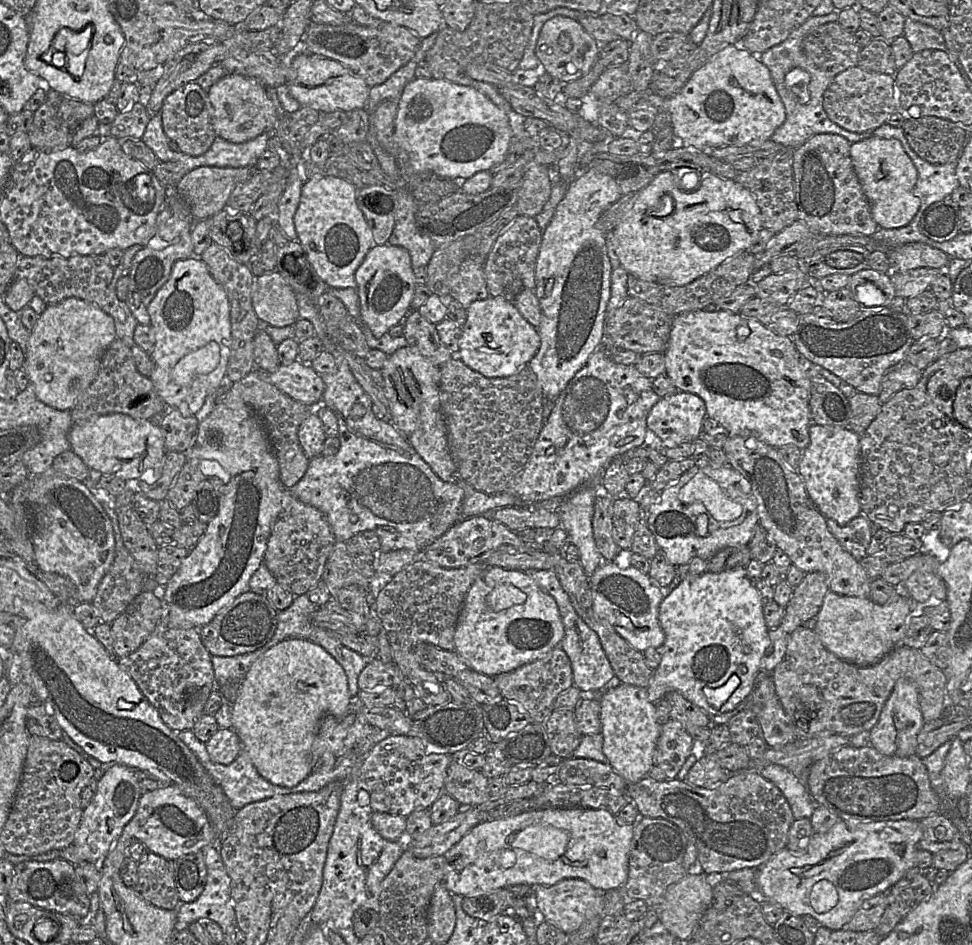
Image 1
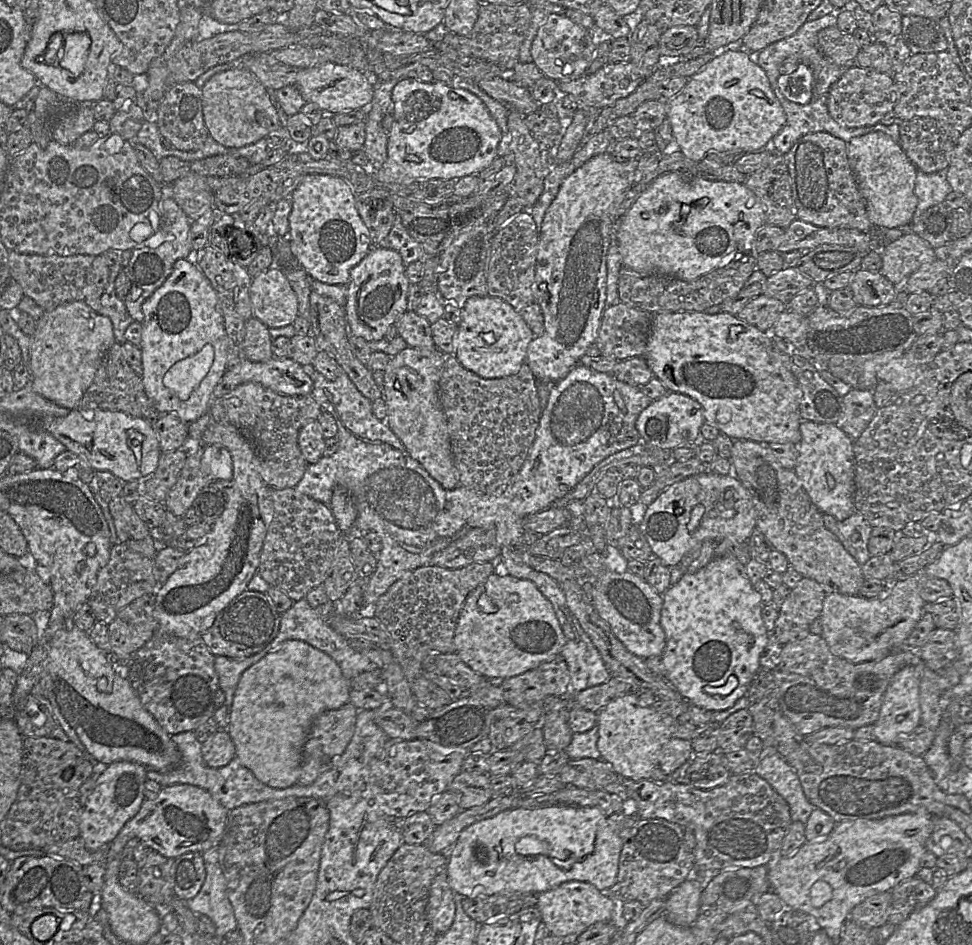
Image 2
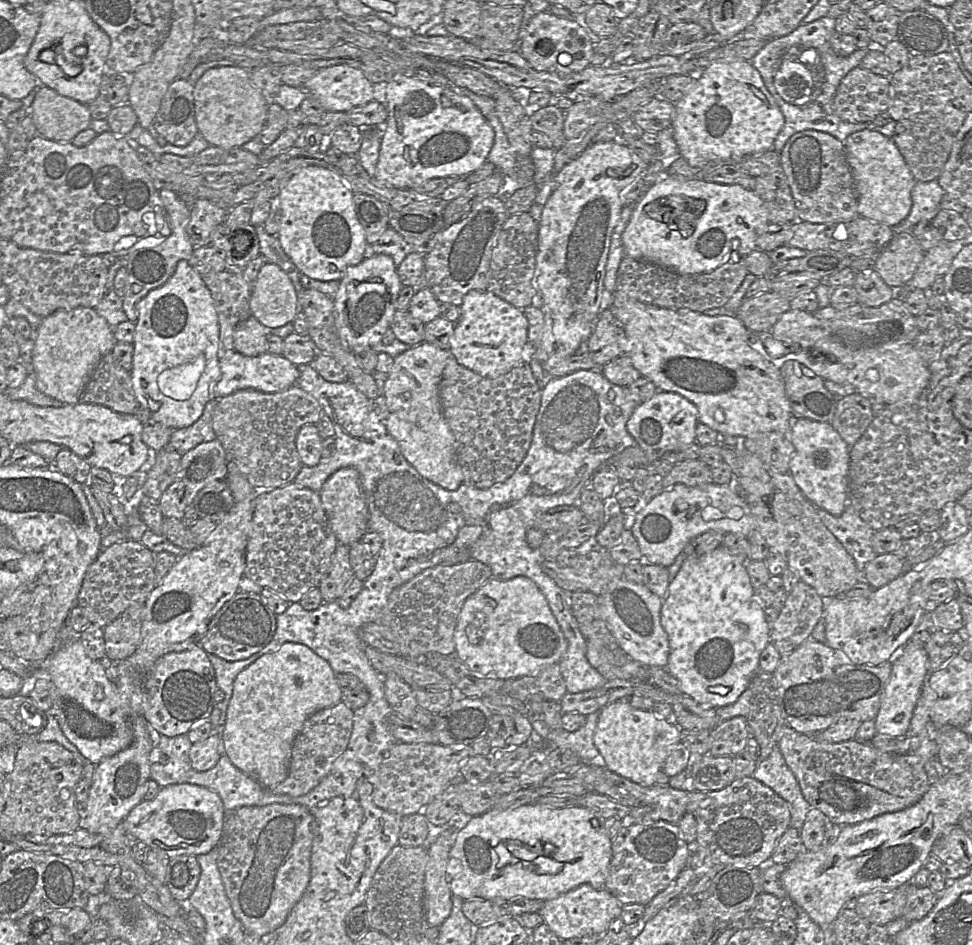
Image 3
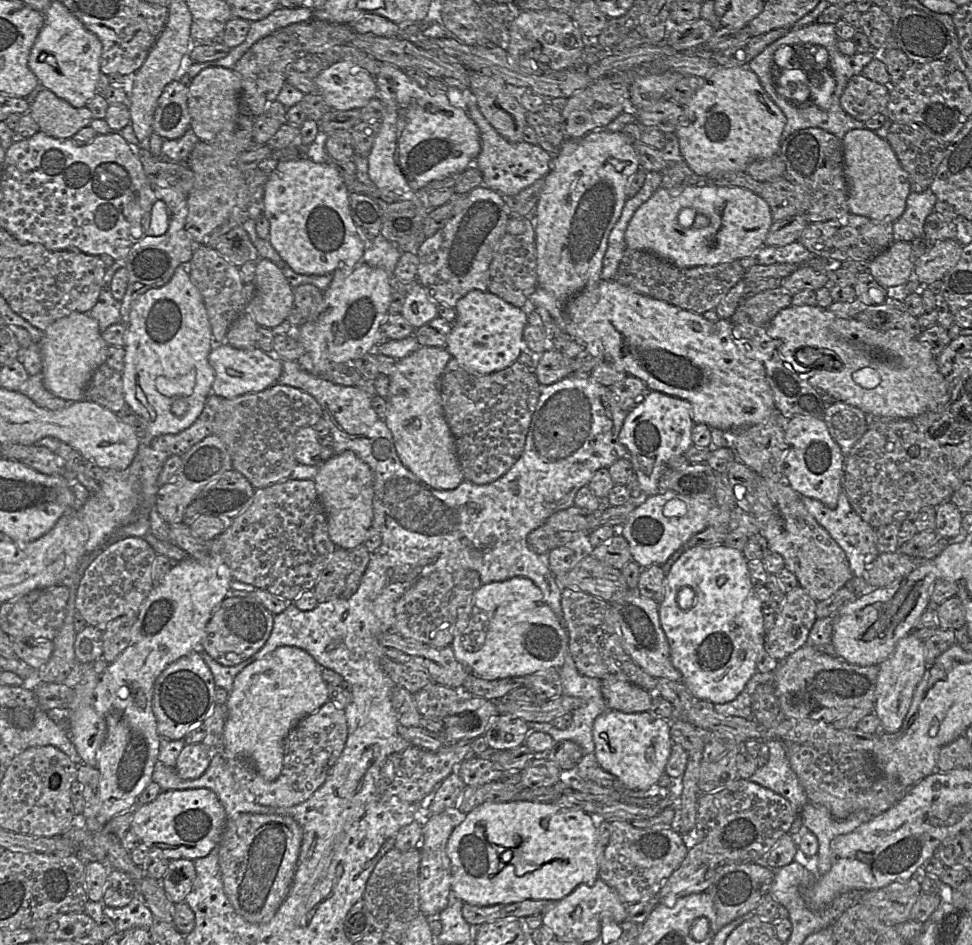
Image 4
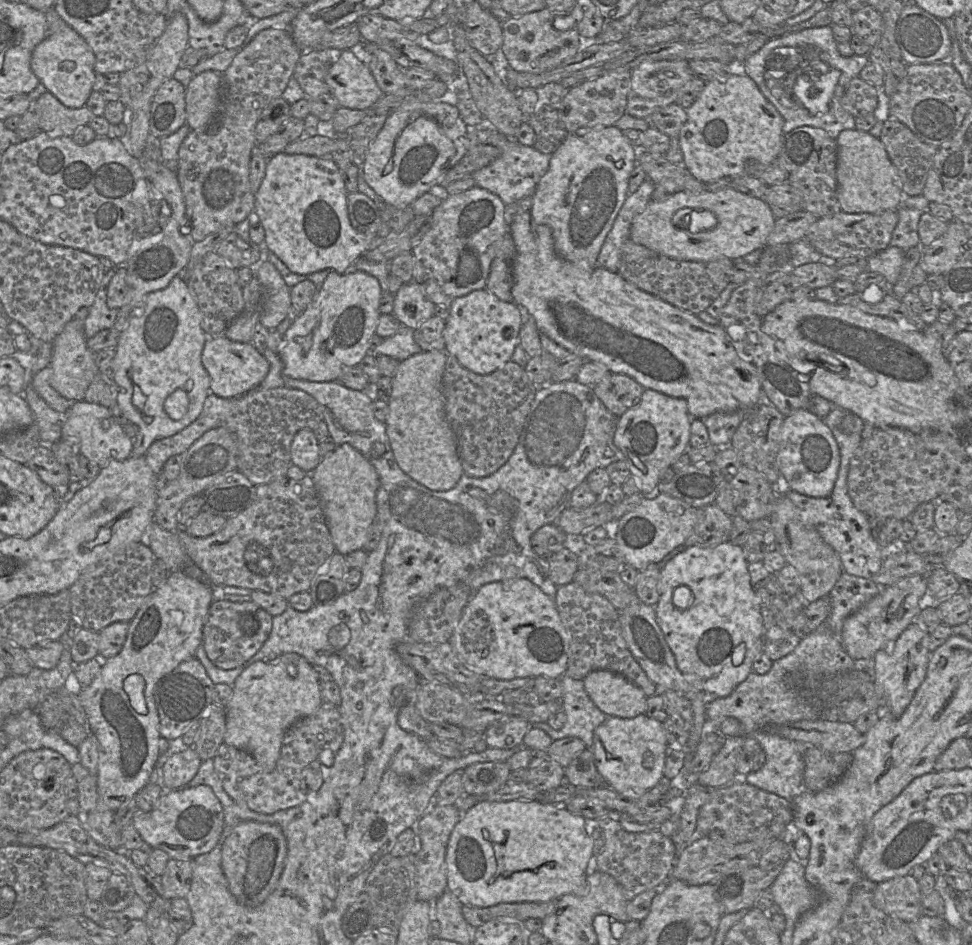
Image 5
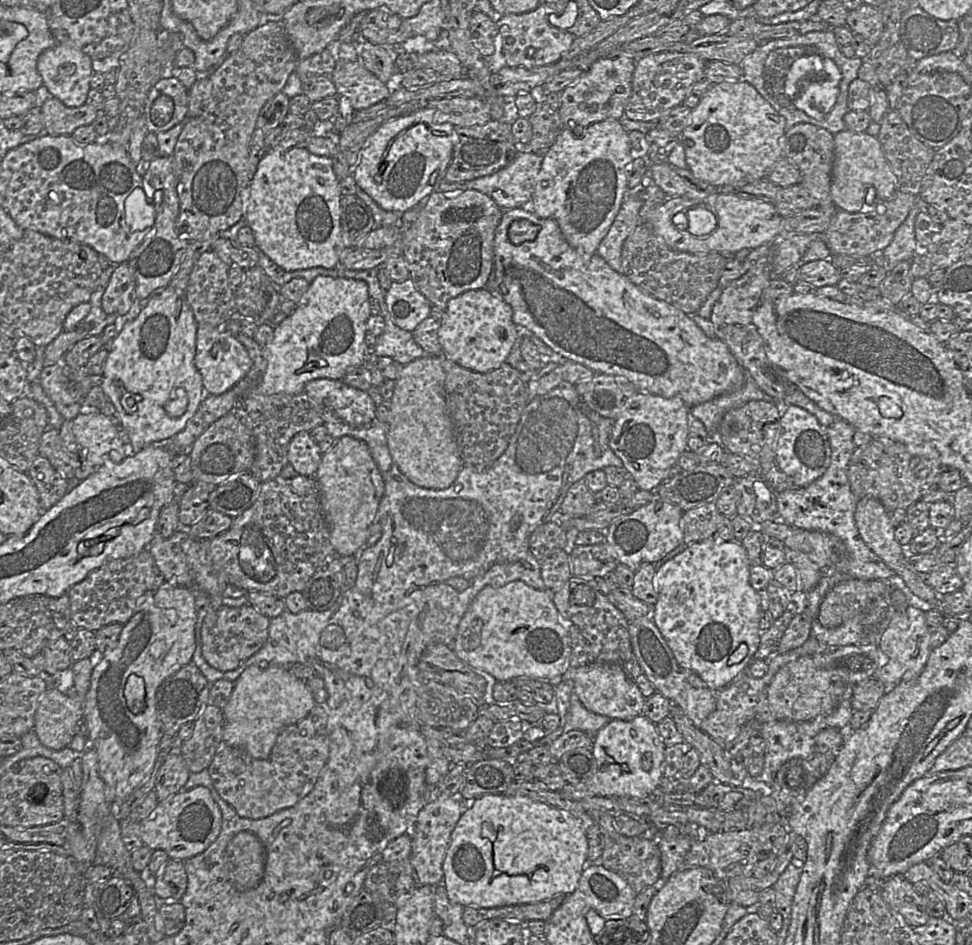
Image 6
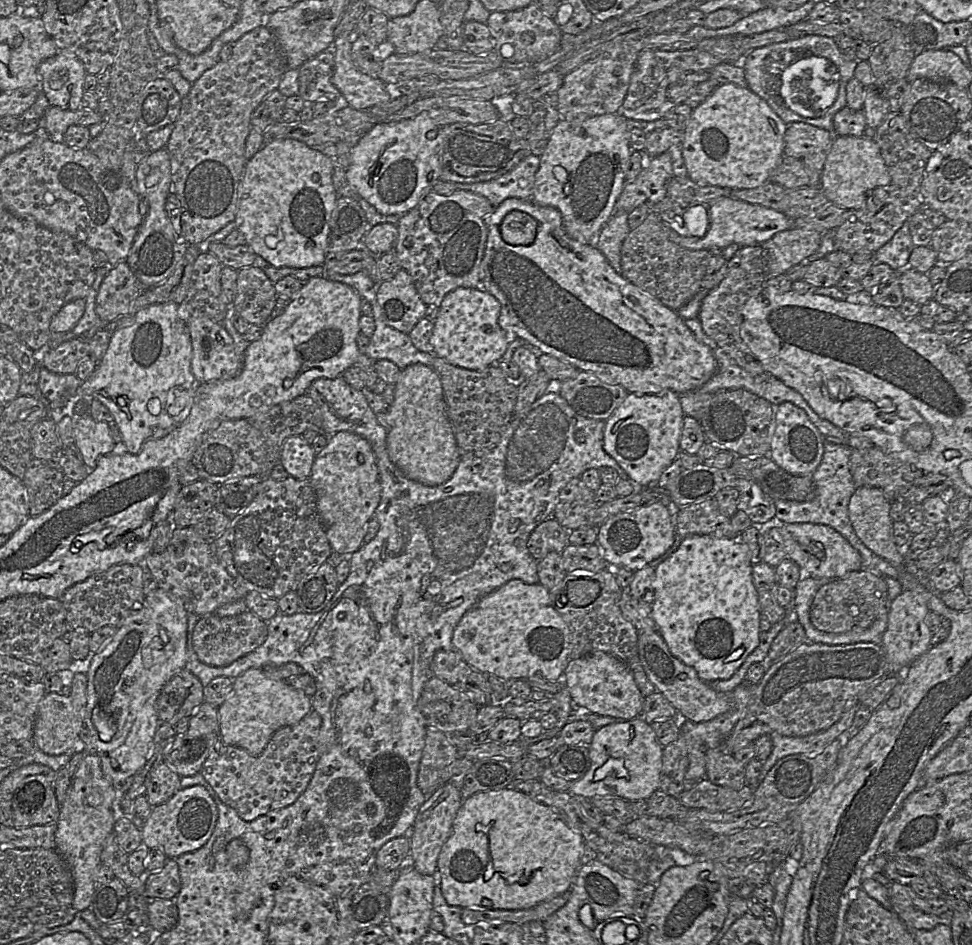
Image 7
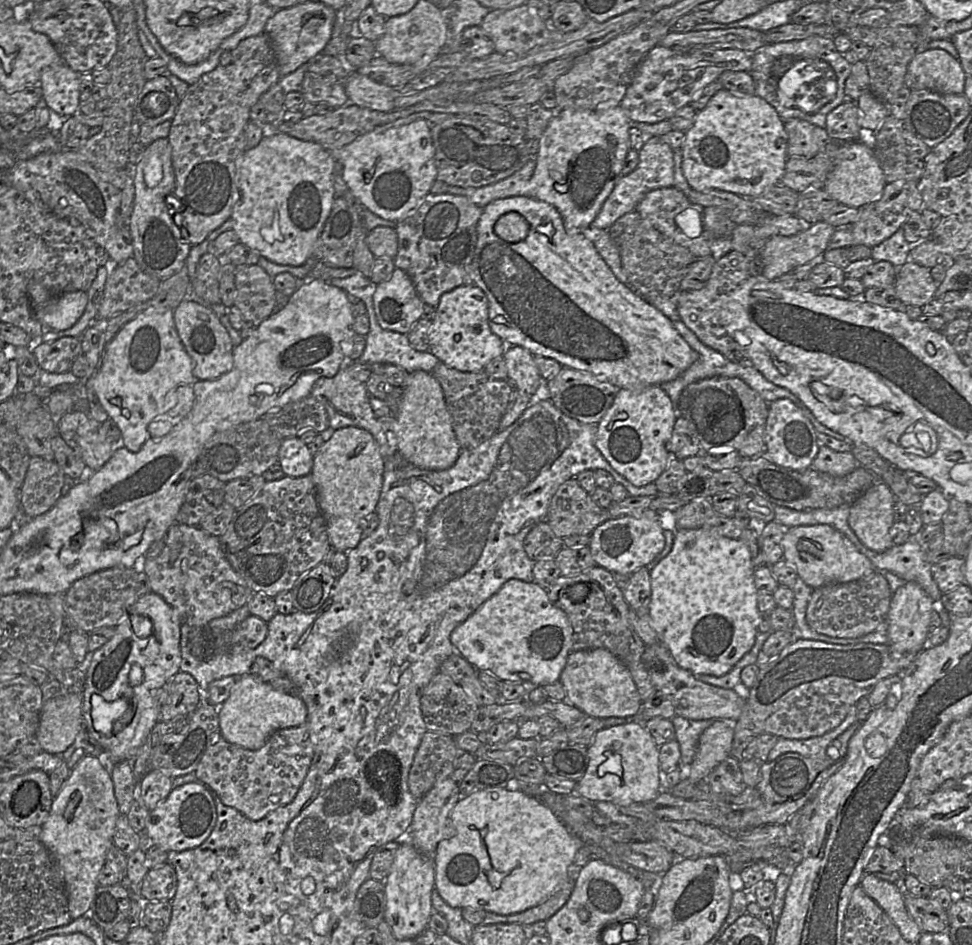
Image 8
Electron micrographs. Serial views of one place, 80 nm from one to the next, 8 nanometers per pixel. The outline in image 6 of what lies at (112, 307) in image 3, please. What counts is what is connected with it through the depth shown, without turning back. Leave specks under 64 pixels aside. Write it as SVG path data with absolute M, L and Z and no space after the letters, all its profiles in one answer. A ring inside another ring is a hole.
M111 264L104 269L99 277L96 289L89 301L91 308L87 316L76 326L74 331L86 332L87 336L99 336L104 328L116 321L117 314L107 314L101 306L102 296L108 285L109 279L117 264Z

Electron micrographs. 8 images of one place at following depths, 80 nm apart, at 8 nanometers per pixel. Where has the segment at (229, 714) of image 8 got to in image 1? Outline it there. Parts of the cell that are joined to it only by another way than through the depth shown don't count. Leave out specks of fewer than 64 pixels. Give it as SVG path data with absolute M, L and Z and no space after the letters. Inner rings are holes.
M303 638L285 639L261 655L250 667L232 705L232 729L237 733L241 742L241 751L245 752L258 773L270 783L291 788L298 785L313 771L312 744L318 731L321 718L331 714L342 718L352 709L352 697L349 693L348 679L343 667L322 646Z

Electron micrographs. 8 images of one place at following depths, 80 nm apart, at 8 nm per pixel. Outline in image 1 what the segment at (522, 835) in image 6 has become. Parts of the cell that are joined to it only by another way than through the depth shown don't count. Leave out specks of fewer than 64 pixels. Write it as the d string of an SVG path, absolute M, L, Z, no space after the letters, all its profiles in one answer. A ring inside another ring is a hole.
M537 809L507 818L485 820L474 826L444 854L444 885L451 894L463 897L516 884L552 886L566 878L581 878L602 891L617 889L628 878L633 832L634 825L619 825L615 815L604 809ZM541 823L564 830L570 835L566 851L555 860L546 860L515 849L510 844L512 835L530 825Z

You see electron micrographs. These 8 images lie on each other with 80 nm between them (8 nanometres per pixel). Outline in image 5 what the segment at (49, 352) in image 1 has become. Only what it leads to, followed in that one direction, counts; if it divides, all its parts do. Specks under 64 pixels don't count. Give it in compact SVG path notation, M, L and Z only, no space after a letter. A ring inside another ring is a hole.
M74 317L66 323L62 332L52 341L51 386L69 400L84 400L86 390L99 372L95 362L95 354L87 347L84 320Z

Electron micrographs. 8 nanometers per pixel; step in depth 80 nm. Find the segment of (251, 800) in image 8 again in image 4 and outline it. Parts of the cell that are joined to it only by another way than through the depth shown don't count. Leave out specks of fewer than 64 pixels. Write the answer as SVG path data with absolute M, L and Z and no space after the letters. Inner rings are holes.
M329 700L316 712L301 719L285 738L283 766L277 779L265 780L246 760L227 760L227 763L235 781L253 794L255 803L271 807L291 807L309 799L322 786L345 747L347 736L345 710Z

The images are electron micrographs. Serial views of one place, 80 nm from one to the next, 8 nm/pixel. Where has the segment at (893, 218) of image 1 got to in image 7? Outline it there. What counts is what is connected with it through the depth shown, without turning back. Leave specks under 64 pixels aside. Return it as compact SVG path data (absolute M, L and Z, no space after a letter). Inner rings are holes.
M863 135L836 136L833 139L820 181L820 187L829 202L843 209L864 209L874 200L885 198L890 185L890 174L873 138Z

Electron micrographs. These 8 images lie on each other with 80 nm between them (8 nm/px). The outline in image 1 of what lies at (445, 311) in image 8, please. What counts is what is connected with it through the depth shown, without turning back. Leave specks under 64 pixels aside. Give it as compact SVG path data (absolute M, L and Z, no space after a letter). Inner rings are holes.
M490 296L472 302L466 311L467 319L456 357L472 370L487 378L509 377L529 364L537 353L541 344L538 330L522 316L513 302Z

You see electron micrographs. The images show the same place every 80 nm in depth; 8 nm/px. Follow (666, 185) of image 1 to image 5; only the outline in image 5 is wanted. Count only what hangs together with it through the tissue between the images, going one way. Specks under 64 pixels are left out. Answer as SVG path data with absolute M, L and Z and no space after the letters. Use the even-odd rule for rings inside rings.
M731 188L706 190L698 194L679 191L665 201L650 200L646 209L633 219L629 238L636 244L676 260L699 262L710 262L720 258L734 260L743 258L757 249L763 249L767 245L767 238L774 228L775 221L776 218L764 200ZM681 208L708 210L716 216L717 225L698 233L679 229L672 224L672 216Z

